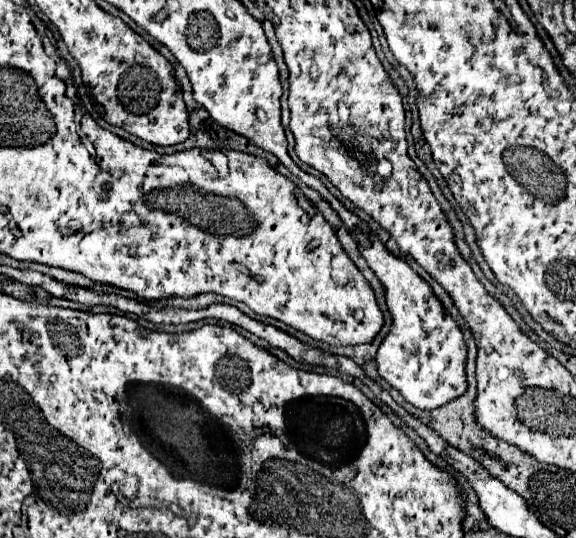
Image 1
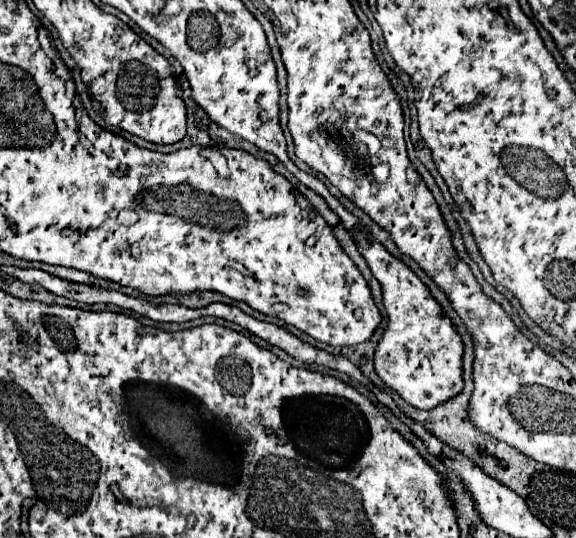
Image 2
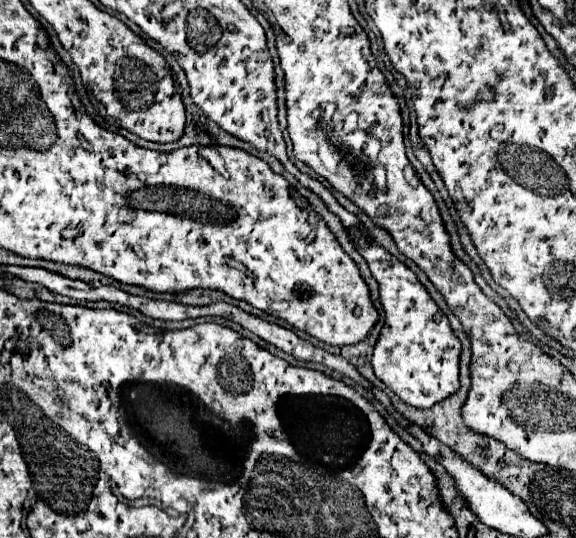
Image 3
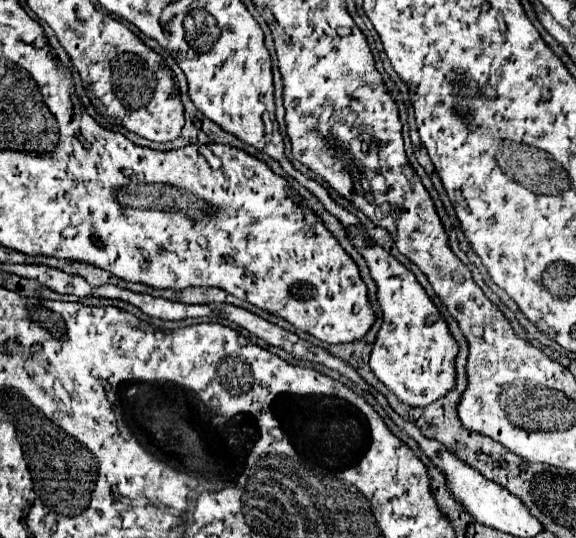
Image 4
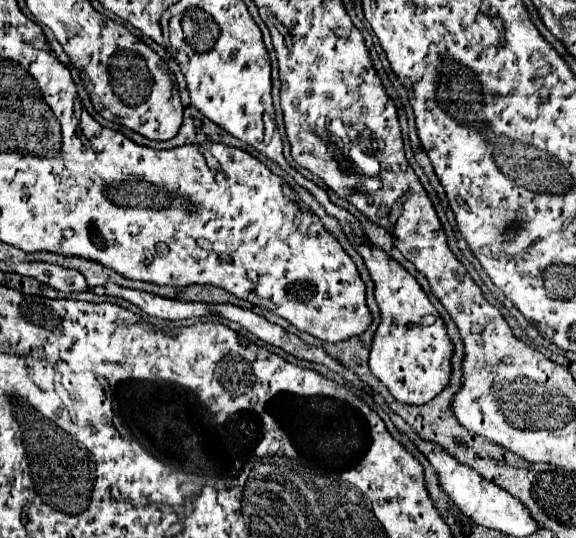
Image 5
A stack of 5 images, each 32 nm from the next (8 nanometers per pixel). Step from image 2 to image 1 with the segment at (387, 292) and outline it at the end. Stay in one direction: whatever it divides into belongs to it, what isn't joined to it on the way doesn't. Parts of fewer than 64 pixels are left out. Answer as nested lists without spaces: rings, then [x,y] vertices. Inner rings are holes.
[[[380,240],[364,248],[362,256],[382,282],[386,306],[392,316],[390,332],[376,354],[380,376],[396,388],[406,402],[420,410],[434,410],[464,394],[466,344],[458,324],[444,316],[444,308],[432,294],[432,288],[404,260],[390,254]]]

